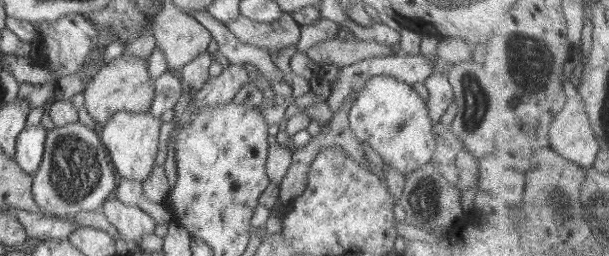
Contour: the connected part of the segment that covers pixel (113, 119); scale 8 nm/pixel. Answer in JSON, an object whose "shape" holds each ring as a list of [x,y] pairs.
{"shape":[[[124,110],[113,113],[106,120],[101,132],[100,141],[106,147],[109,159],[118,175],[125,179],[146,181],[153,171],[154,161],[158,153],[160,127],[163,120],[155,118],[148,112],[127,112]]]}

